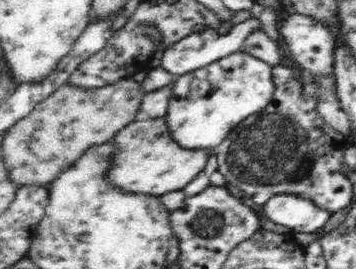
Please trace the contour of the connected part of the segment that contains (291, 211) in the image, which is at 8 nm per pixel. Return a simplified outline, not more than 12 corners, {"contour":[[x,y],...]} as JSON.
{"contour":[[271,196],[263,214],[292,233],[317,233],[331,216],[311,200]]}

